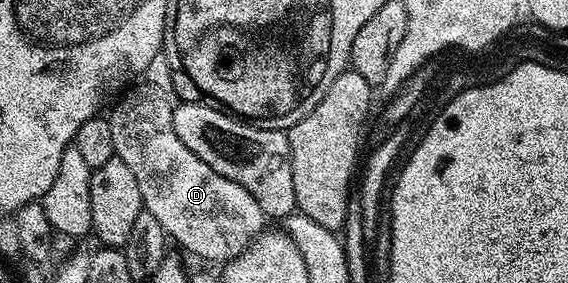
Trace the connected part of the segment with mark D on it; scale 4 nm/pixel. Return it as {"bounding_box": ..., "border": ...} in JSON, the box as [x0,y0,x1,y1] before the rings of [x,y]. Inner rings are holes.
{"bounding_box":[108,82,267,264],"border":[[[148,82],[137,85],[139,86],[135,88],[130,87],[118,99],[119,104],[108,117],[116,157],[132,169],[141,191],[144,209],[160,221],[174,243],[176,241],[187,251],[201,258],[219,262],[218,264],[231,261],[247,249],[264,231],[267,224],[264,210],[252,194],[242,188],[241,184],[236,184],[233,180],[228,180],[219,172],[215,172],[209,164],[205,164],[200,157],[190,152],[189,148],[181,143],[181,138],[177,136],[173,128],[174,107],[168,95],[161,93]]]}

